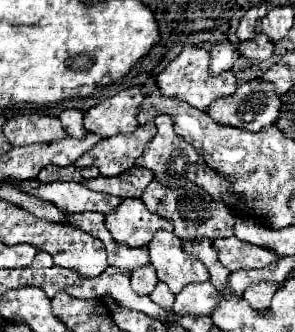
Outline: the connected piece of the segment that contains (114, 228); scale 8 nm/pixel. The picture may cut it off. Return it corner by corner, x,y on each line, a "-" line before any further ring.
139,198
121,200
111,214
105,214
105,226
115,242
133,248
147,246
157,230
173,230
171,220
149,212

